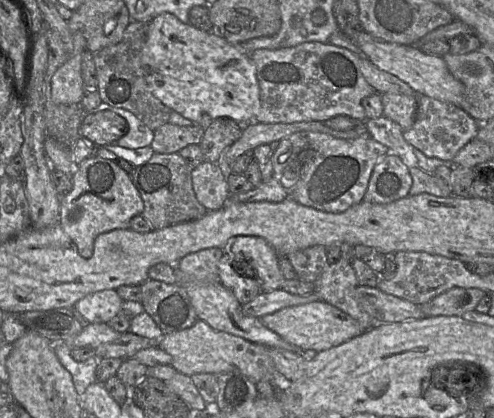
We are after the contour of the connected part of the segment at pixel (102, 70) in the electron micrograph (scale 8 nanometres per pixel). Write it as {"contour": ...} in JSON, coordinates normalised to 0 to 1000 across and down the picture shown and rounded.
{"contour":[[[265,50],[247,96],[186,127],[196,175],[196,215],[204,242],[269,270],[302,309],[314,313],[342,294],[348,261],[318,237],[300,206],[285,158],[285,127],[298,93],[302,53]]]}

